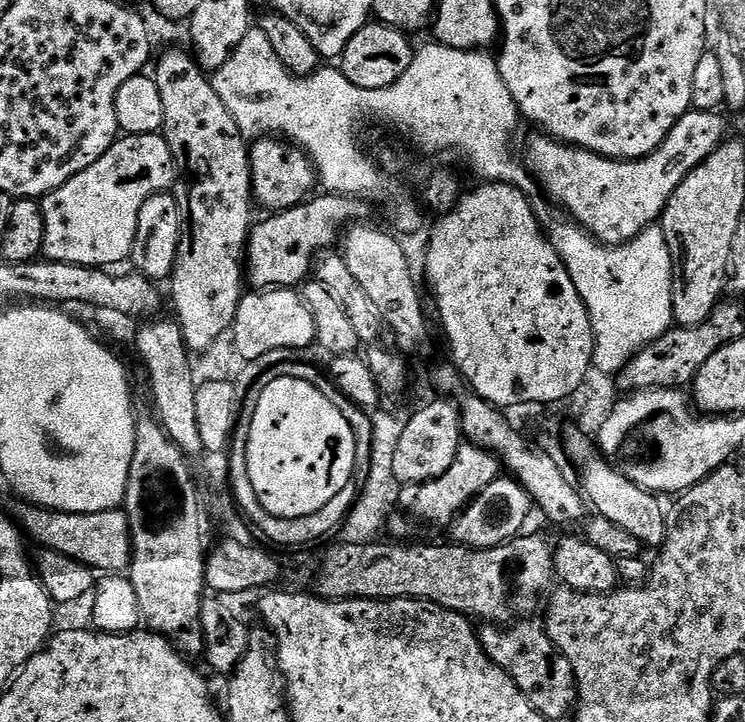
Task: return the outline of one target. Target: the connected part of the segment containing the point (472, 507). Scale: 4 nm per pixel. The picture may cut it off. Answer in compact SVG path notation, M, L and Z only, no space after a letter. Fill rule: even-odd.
M512 478L495 480L482 494L468 503L468 507L452 521L450 525L451 539L462 548L479 550L482 548L496 548L499 544L506 544L516 539L525 531L524 523L528 515L534 512L533 500L527 491Z

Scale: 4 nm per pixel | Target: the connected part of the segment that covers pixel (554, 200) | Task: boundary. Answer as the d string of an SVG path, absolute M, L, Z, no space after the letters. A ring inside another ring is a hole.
M689 110L649 156L637 160L612 160L609 156L599 156L597 152L573 144L564 144L560 140L552 139L551 136L536 134L528 144L526 167L542 192L544 188L543 195L555 207L567 213L593 240L598 240L610 248L619 248L621 244L628 244L647 228L653 227L664 215L674 190L678 190L686 174L690 174L706 158L710 158L710 154L714 154L714 150L718 150L718 146L724 143L729 135L728 124L720 115L719 111Z

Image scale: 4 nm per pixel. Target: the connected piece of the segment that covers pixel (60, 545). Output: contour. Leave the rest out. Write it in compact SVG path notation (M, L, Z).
M16 502L10 512L31 543L33 540L40 548L66 554L66 558L74 558L74 562L82 562L97 573L120 574L132 563L132 527L127 512L123 510L111 508L98 514L70 514Z

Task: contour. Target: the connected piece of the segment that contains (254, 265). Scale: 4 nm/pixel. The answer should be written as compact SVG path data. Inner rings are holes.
M313 195L303 204L288 208L285 212L265 215L261 224L260 221L253 223L246 249L246 276L253 289L295 289L303 285L309 279L317 257L331 249L332 243L336 239L339 241L349 226L369 219L369 205L365 201L354 196L323 195Z

